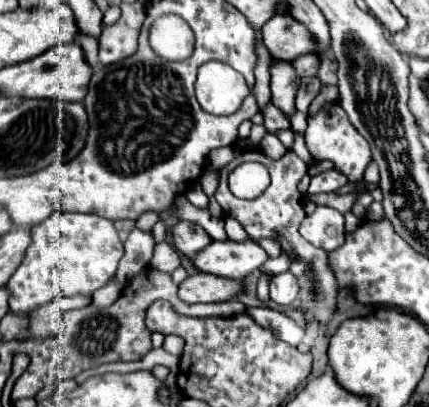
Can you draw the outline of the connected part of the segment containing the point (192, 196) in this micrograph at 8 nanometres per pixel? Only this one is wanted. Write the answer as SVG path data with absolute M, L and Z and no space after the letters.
M196 182L196 184L192 184L192 188L186 192L186 198L194 204L194 206L198 206L198 208L206 208L208 206L208 196L204 194L204 190L202 190L202 186Z

